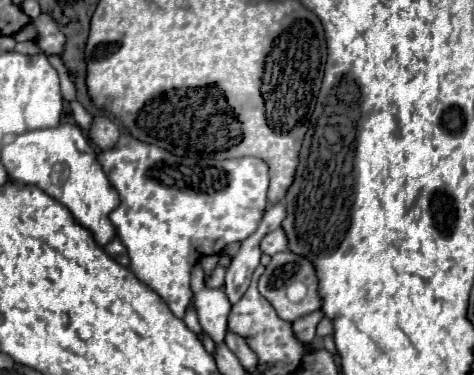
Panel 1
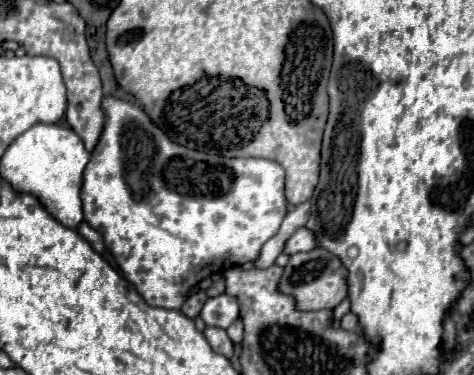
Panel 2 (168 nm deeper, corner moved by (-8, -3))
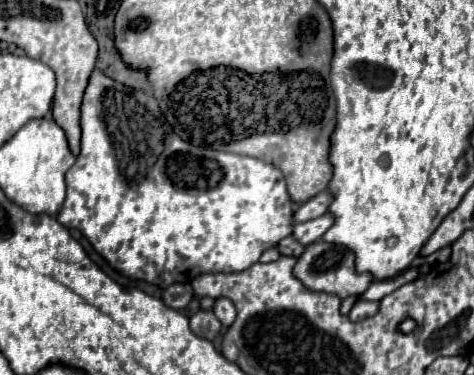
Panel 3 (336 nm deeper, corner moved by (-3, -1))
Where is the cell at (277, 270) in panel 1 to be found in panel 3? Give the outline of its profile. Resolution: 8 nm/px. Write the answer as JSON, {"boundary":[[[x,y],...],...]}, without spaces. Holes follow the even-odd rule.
{"boundary":[[[315,241],[309,247],[305,247],[303,255],[299,255],[293,267],[293,275],[309,291],[325,291],[325,293],[337,295],[339,299],[345,299],[349,295],[361,295],[371,283],[369,273],[363,273],[363,275],[355,273],[355,255],[349,249],[345,249],[343,245],[333,245],[325,241]]]}

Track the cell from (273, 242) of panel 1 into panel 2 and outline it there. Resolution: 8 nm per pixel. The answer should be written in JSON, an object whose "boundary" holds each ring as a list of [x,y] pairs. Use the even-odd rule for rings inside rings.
{"boundary":[[[302,227],[302,229],[298,229],[298,231],[288,239],[288,243],[286,243],[286,247],[284,247],[284,253],[294,255],[294,253],[298,253],[298,251],[310,251],[310,249],[314,249],[316,245],[318,245],[318,243],[316,243],[314,231]]]}

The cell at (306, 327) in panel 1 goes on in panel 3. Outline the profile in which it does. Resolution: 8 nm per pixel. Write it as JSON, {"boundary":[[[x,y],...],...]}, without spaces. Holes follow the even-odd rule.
{"boundary":[[[411,267],[409,271],[405,271],[403,275],[391,279],[391,281],[373,281],[369,285],[369,289],[363,295],[359,295],[359,299],[363,299],[363,301],[381,301],[385,295],[393,293],[395,289],[399,289],[401,285],[405,285],[409,281],[415,281],[417,277],[419,277],[419,267]]]}

